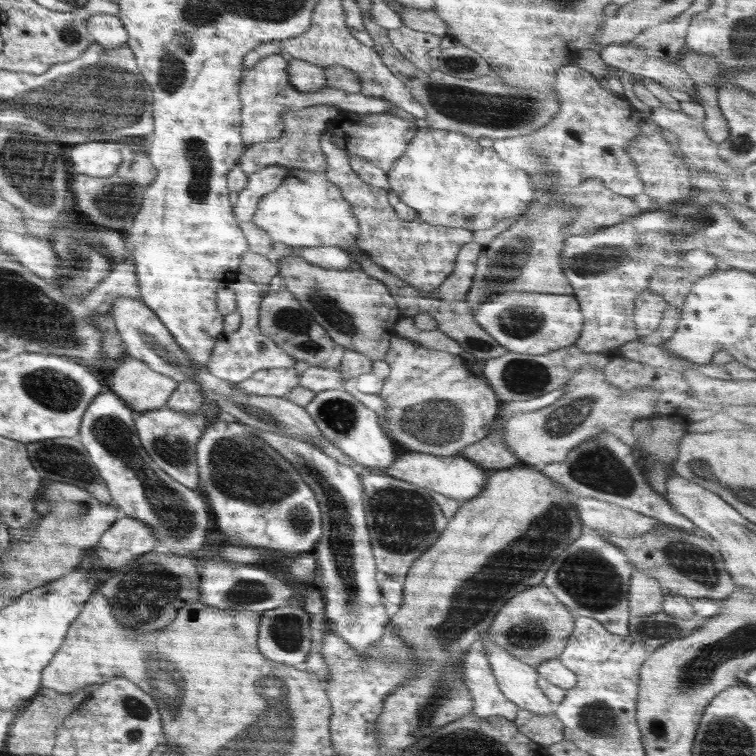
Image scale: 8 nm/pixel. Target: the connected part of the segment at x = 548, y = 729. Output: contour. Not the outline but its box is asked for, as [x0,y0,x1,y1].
[513,709,564,748]

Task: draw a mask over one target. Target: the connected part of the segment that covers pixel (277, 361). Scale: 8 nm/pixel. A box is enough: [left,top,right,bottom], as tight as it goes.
[207,275,310,383]

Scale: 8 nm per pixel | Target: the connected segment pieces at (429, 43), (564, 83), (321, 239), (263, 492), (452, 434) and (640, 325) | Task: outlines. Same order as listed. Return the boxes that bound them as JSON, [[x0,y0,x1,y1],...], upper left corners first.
[[387,25,444,73],[493,64,644,196],[251,168,359,249],[196,421,322,553],[378,336,500,456],[633,288,667,337]]

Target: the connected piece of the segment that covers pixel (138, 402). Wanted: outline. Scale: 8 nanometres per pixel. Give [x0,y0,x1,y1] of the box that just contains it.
[107,355,179,414]

